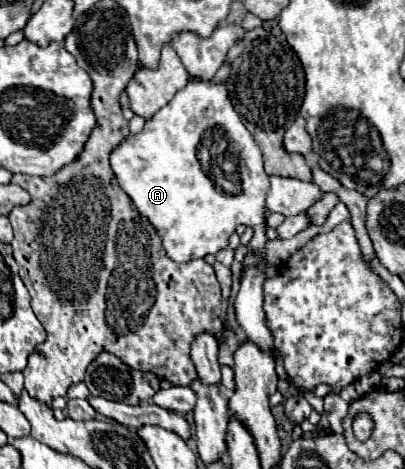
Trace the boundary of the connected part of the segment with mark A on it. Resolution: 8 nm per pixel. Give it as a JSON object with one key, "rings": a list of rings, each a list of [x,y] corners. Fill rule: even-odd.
{"rings":[[[188,82],[164,108],[146,120],[138,134],[128,134],[110,152],[110,166],[118,186],[156,228],[166,254],[174,262],[204,258],[228,248],[228,238],[238,224],[254,230],[248,252],[258,254],[260,262],[244,268],[234,308],[246,338],[270,352],[274,342],[262,310],[262,284],[268,266],[264,260],[268,242],[264,202],[270,184],[262,166],[262,152],[236,114],[226,84]]]}

